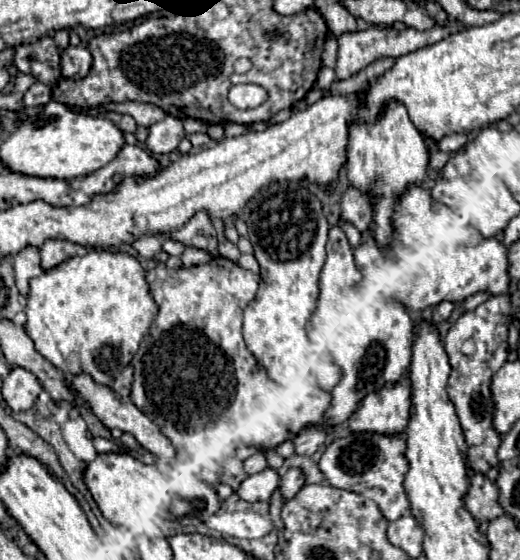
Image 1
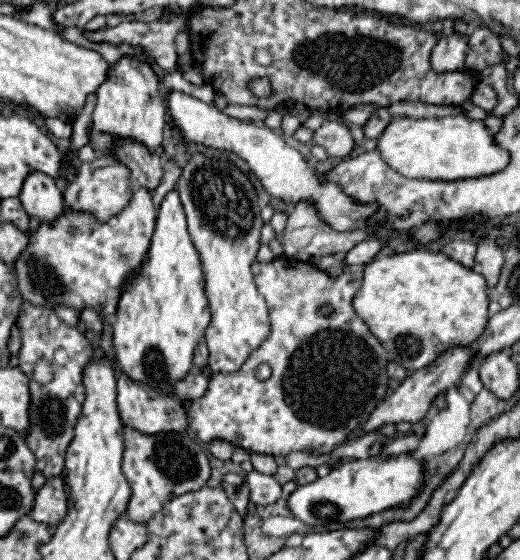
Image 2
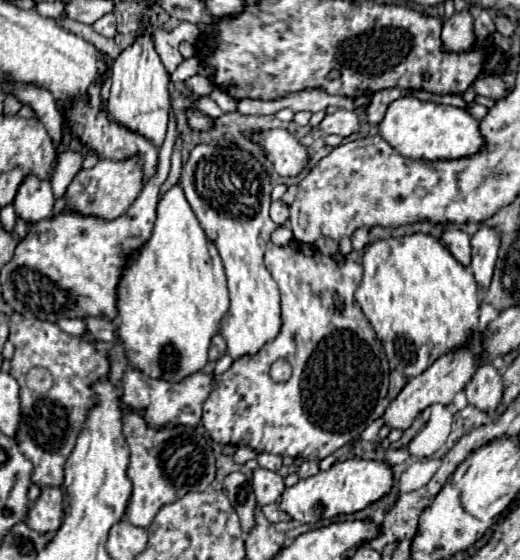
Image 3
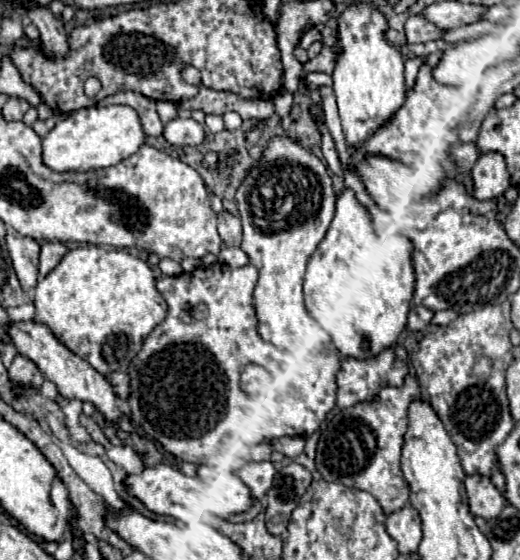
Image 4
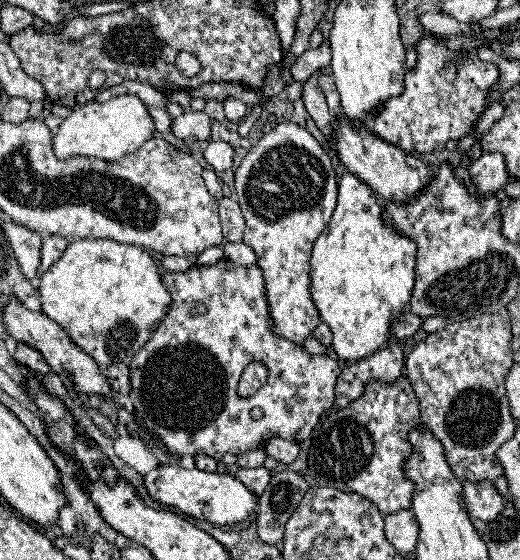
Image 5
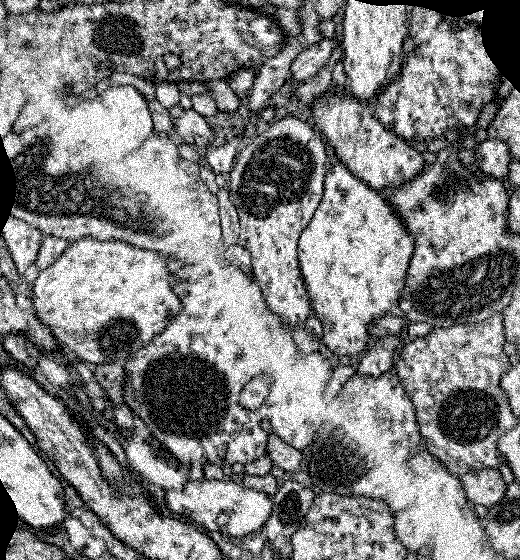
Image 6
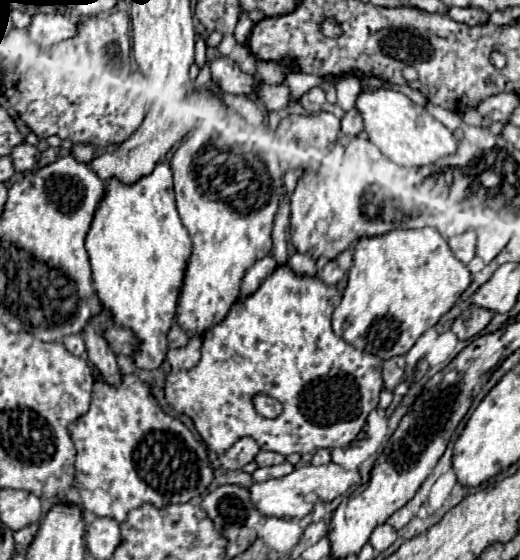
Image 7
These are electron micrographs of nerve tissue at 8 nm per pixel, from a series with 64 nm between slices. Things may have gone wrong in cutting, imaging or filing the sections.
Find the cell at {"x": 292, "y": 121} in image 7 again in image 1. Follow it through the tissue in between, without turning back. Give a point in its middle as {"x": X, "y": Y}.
{"x": 165, "y": 137}

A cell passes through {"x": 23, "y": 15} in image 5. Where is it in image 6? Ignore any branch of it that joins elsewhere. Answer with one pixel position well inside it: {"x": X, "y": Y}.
{"x": 18, "y": 3}

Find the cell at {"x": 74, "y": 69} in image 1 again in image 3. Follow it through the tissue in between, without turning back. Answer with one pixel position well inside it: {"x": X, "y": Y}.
{"x": 456, "y": 34}

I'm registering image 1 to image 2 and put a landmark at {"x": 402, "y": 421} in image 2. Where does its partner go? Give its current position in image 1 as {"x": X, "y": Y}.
{"x": 115, "y": 428}

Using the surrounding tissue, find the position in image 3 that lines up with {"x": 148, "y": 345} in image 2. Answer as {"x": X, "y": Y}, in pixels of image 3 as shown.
{"x": 161, "y": 344}

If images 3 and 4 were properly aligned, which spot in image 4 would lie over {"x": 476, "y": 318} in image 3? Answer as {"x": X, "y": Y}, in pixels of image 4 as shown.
{"x": 34, "y": 319}

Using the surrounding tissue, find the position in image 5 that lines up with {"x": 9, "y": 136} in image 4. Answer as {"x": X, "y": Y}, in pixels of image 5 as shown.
{"x": 13, "y": 130}

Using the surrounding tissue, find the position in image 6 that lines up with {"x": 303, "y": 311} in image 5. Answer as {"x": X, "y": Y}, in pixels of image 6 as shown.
{"x": 292, "y": 308}

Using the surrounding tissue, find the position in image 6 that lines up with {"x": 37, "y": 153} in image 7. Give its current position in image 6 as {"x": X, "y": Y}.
{"x": 481, "y": 146}

